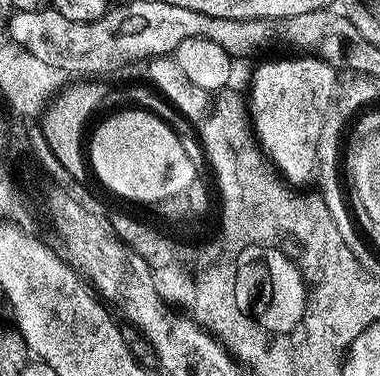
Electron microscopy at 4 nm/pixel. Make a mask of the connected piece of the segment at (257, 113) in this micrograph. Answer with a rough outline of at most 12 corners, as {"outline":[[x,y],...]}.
{"outline":[[319,55],[251,77],[254,140],[291,187],[316,176],[336,85]]}

